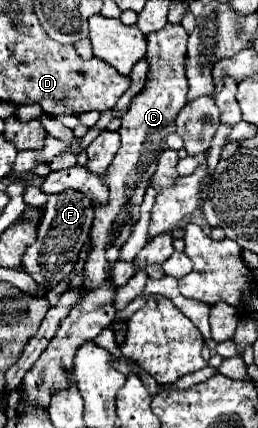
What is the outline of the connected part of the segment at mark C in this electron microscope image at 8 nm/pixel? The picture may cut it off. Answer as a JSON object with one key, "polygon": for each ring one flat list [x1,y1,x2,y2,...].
{"polygon":[[166,24,160,32,148,34,148,76,142,92,132,98,130,110,122,116,120,124,120,150,116,152,112,164,104,174,104,184,108,184,108,202,94,204,94,224,90,230,90,252,86,256,84,266,84,284,86,294,72,306,70,314,60,322,56,336,48,344,48,348,40,354,34,366,26,372,22,386,26,386,28,398,32,404,44,404,48,408,52,392,58,388,68,388,72,384,72,360,76,356,76,348,94,340,104,328,108,328,116,316,116,308,112,304,112,296,116,286,112,284,112,268,120,256,120,248,132,234,132,226,140,218,140,204,144,200,144,192,150,184,152,174,156,172,158,154,166,148,166,136,176,132,176,116,186,106,188,80,184,76,184,60,186,60,186,40,188,34,182,24]]}

